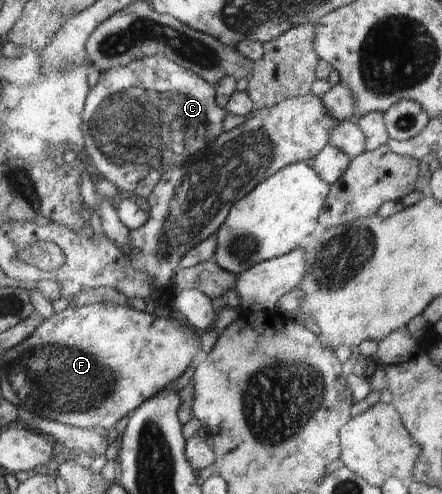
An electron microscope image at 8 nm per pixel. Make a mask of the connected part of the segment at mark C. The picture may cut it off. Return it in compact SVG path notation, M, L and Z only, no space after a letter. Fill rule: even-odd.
M147 55L138 60L131 60L127 65L113 66L100 72L98 83L88 91L84 110L82 111L81 124L84 155L85 158L94 165L95 171L100 179L107 179L115 183L121 195L133 193L133 189L135 189L137 183L145 178L151 169L157 169L161 174L165 171L171 171L171 169L177 169L177 167L185 165L187 159L189 159L193 153L204 151L207 145L211 145L211 143L217 140L219 135L221 135L221 125L223 125L225 115L227 115L227 109L223 108L219 103L215 103L215 89L213 89L213 85L211 85L210 82L206 82L195 72L186 70L183 66L180 66L178 62L174 62L164 55Z

